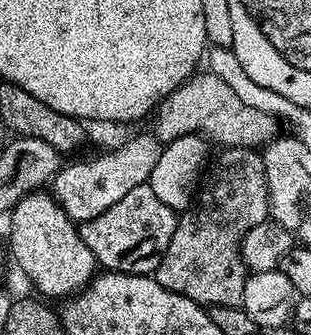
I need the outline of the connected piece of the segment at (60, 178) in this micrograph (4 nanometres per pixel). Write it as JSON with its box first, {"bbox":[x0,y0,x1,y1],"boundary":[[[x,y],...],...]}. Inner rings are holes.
{"bbox":[50,131,162,223],"boundary":[[[144,131],[93,161],[65,164],[52,178],[50,192],[71,221],[83,223],[98,219],[106,207],[114,207],[114,203],[118,203],[118,199],[123,199],[129,191],[134,191],[134,187],[148,183],[154,163],[158,163],[161,148],[162,142],[153,137],[151,132]]]}

